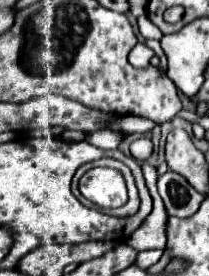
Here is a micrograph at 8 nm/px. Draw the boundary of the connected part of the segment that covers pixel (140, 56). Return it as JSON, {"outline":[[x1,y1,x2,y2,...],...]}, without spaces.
{"outline":[[144,43,134,45,134,49,130,51,130,63,134,67,146,67,146,65,150,65,152,57,154,57,154,51,150,47,146,47]]}

